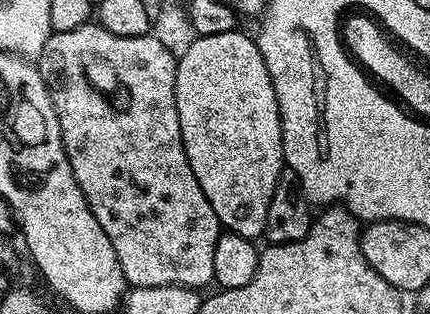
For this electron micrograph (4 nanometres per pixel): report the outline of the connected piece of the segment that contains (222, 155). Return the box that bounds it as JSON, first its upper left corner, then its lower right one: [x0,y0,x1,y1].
[175,28,285,240]

